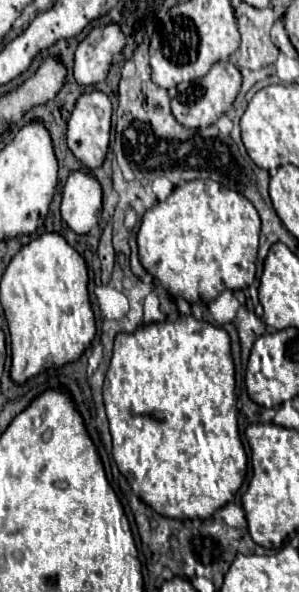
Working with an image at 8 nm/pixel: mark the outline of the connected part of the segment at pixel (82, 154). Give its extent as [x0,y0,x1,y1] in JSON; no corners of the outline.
[67,90,111,170]

